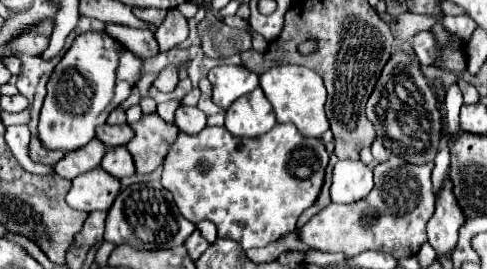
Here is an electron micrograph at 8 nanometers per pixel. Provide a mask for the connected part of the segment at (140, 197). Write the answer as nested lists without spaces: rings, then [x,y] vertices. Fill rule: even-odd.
[[[149,181],[131,185],[121,195],[117,195],[113,207],[107,213],[105,241],[115,245],[127,243],[135,249],[171,249],[183,245],[193,229],[195,225],[191,225],[191,221],[179,213],[171,193],[163,189],[159,181]]]

